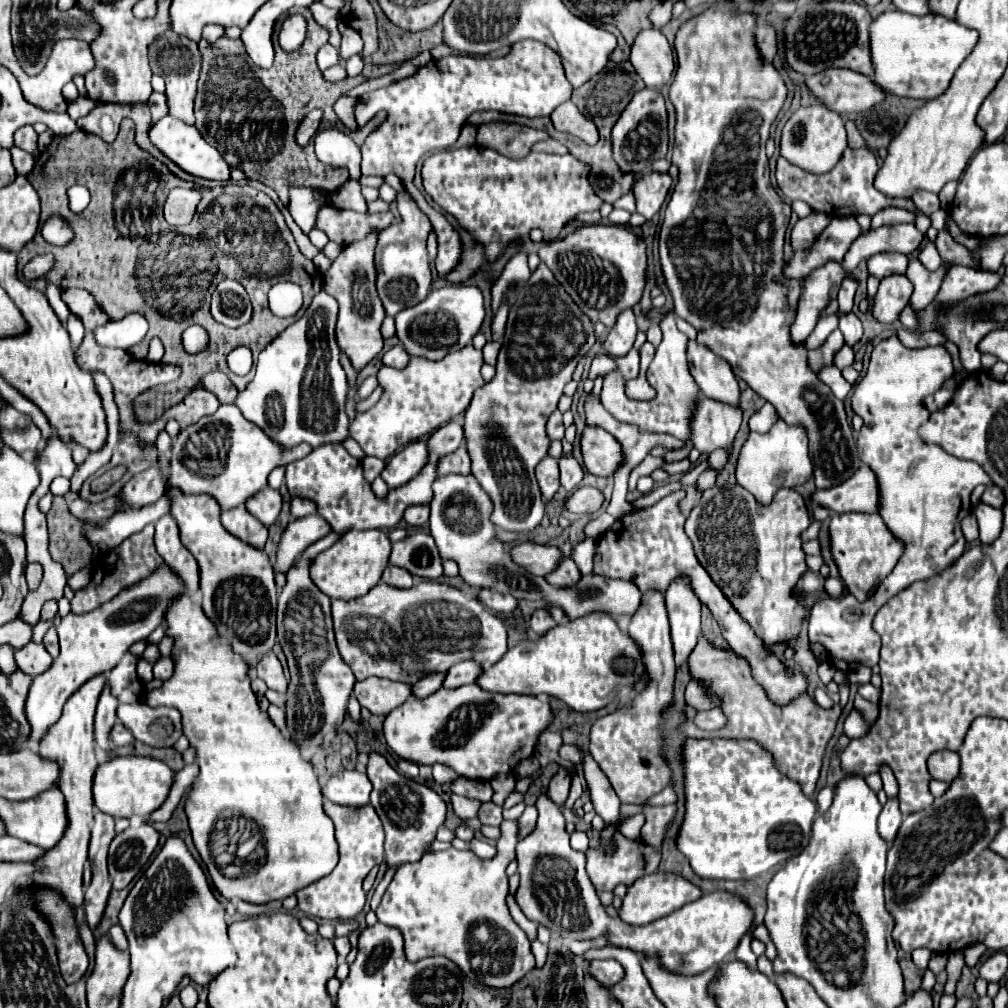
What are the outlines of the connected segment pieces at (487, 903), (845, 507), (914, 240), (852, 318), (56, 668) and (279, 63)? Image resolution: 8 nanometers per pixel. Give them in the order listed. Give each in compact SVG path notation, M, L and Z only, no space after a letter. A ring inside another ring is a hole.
M504 820L500 830L502 838L496 844L496 856L490 860L448 848L444 852L428 852L416 864L402 864L396 870L376 908L376 916L404 934L408 960L446 956L468 978L478 976L490 988L510 988L536 966L530 940L512 920L506 904L506 868L516 858L514 848L518 844L516 820Z
M862 464L854 476L840 486L814 492L814 502L830 508L832 512L880 512L880 490L872 468Z
M894 224L878 230L866 230L850 246L842 268L846 274L850 274L862 260L880 252L902 252L910 256L920 248L922 242L924 234L914 224Z
M850 312L850 314L846 314L846 316L840 318L840 332L844 334L846 344L848 344L848 346L854 346L854 344L862 338L862 334L864 334L862 322L858 320L856 314Z
M162 564L156 568L156 572L152 572L152 576L124 588L124 592L104 606L88 614L68 614L60 618L60 624L56 626L60 638L60 656L46 672L34 678L26 700L26 716L32 726L30 742L40 742L46 728L60 718L62 706L72 696L72 692L76 692L90 678L108 674L134 642L148 638L164 622L164 614L170 602L182 594L184 582L180 576L176 576L176 572L172 572L172 568Z
M300 8L300 14L306 18L306 24L308 24L304 44L296 52L276 50L274 66L268 70L256 68L246 58L246 50L240 40L232 40L232 38L224 36L220 40L216 40L214 44L208 44L206 40L198 42L200 52L202 52L202 62L206 62L206 64L204 64L204 68L200 72L200 80L198 80L198 94L196 94L196 106L194 106L196 128L202 132L202 136L208 144L216 146L222 152L224 160L230 166L238 166L240 170L242 170L242 164L252 166L252 170L256 170L256 172L252 172L252 174L248 172L248 178L260 180L260 182L276 188L276 194L280 196L284 206L288 206L288 190L290 188L316 188L316 190L324 190L324 192L334 192L336 188L340 188L340 184L344 184L348 180L348 172L344 172L342 168L330 168L330 166L322 164L320 160L316 160L312 142L310 142L312 148L310 146L304 148L304 146L296 144L296 128L298 128L300 120L306 116L308 108L322 108L324 118L322 118L320 128L338 126L344 130L344 124L338 120L338 116L334 114L334 108L332 108L340 96L338 84L328 84L316 64L316 52L326 44L328 32L314 22L308 8ZM276 90L286 92L286 94L282 94L282 100L276 100Z

